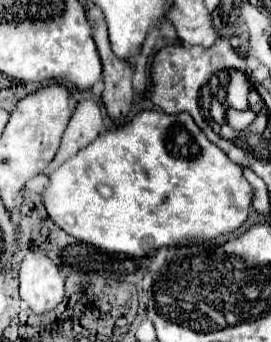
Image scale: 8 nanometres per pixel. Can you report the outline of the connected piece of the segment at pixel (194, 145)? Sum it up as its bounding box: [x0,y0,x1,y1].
[42,111,252,257]

